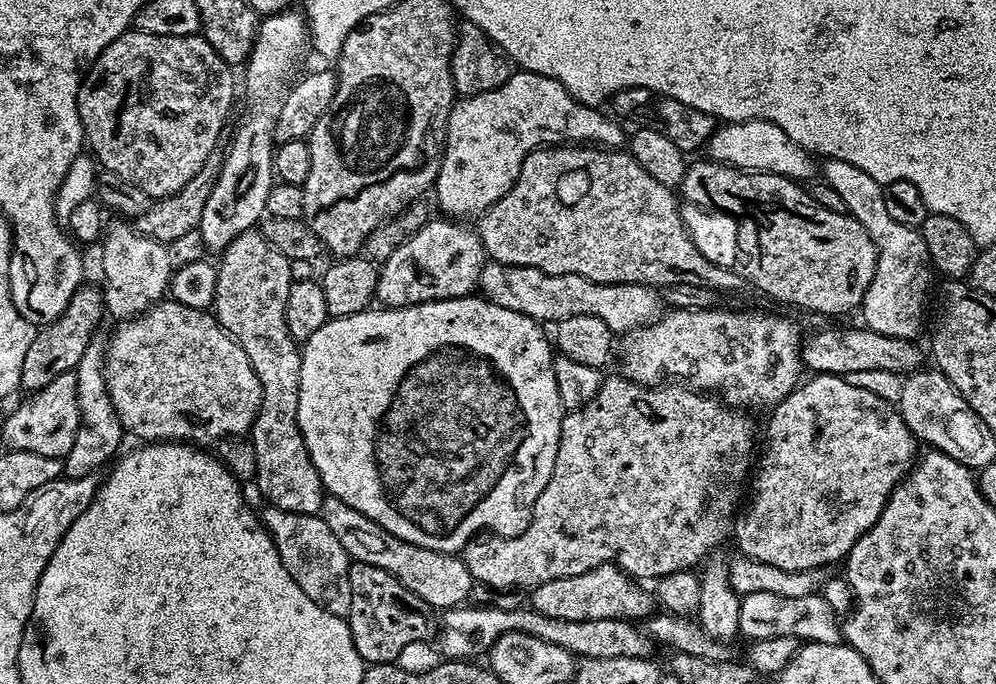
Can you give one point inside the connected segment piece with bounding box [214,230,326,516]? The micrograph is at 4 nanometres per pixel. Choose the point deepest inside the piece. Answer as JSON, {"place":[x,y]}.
{"place":[254,278]}

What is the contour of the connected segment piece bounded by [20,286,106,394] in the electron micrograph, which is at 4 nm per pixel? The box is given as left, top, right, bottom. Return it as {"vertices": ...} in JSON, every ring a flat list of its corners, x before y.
{"vertices":[[81,286,72,295,66,310,54,322,43,325,37,331,34,342,30,342,30,350,26,350,26,362,22,362,20,375,20,388,25,393,31,394,42,386,48,386,58,378,58,374,71,372,78,366,82,354,86,354,86,346,92,341,100,319,105,319,106,309,101,289]]}

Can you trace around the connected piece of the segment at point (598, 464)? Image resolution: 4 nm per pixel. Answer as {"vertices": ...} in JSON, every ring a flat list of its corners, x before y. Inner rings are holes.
{"vertices":[[617,374,617,376,609,375,604,381,604,385,598,390,598,394,590,402,586,402,586,406,581,408,571,409,560,421,560,445,558,446,558,454,556,455,556,461,554,462,554,470,552,471,552,477,550,482,546,482,546,490,542,490,542,494,538,498,538,502,534,502,532,507,532,521,526,526,526,530,522,530,522,534,517,536,502,536,499,537,495,534,478,534,474,539,468,543,467,546,462,549,462,559,466,570,470,570,473,581,478,584,485,584,491,588,515,588,517,590,531,590,539,586,542,582,550,582,554,578,566,578,567,576,573,576,574,574,586,574,586,570,596,568,600,564,615,564,616,567,621,568,624,572,627,572,629,576,633,578,644,578,640,576,654,576,653,578,661,578,666,575,670,575,676,571,682,571,684,569,695,569,695,564,719,542,724,536,724,531,731,529,734,524,734,517,737,515,736,503,740,500,740,487,745,487,746,481,750,476,750,469,754,464,754,456,752,460,752,420,747,411,737,410,731,406,726,406,724,401,717,398,712,394,705,394,691,386,657,386,655,388,645,388,643,384,636,384,632,380,629,380,627,376,623,374]]}

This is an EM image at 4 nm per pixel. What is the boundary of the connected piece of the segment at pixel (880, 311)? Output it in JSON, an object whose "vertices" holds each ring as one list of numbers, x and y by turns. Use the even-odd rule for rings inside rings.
{"vertices":[[825,159,823,164,823,181,837,190,846,203,847,213,866,230,876,247,874,278,860,307,863,325,888,337,915,339,924,322,924,308,934,277,925,240,919,229,904,226,887,213,884,187,870,174,842,159]]}

